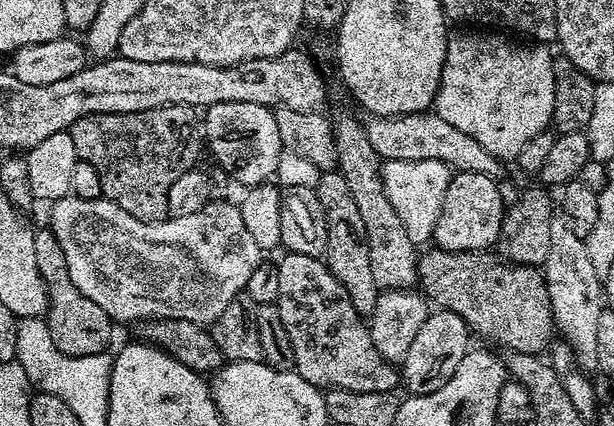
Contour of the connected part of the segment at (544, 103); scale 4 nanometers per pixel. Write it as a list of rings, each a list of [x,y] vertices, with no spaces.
[[[461,30],[458,36],[455,34],[449,36],[447,42],[447,52],[445,61],[443,62],[443,70],[441,71],[441,85],[437,90],[437,98],[435,101],[435,111],[439,118],[443,118],[443,122],[451,122],[451,126],[455,126],[459,130],[463,130],[463,134],[467,134],[471,138],[475,138],[475,142],[479,142],[479,146],[483,146],[483,150],[490,152],[496,160],[502,162],[516,161],[523,146],[535,138],[540,132],[546,131],[550,127],[553,118],[553,107],[555,106],[555,74],[553,73],[554,53],[549,53],[550,49],[544,44],[536,42],[517,42],[521,44],[512,44],[509,40],[500,40],[500,35],[489,34],[493,36],[476,36],[476,31]]]

